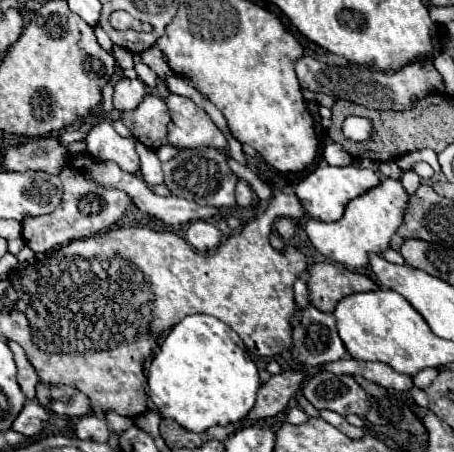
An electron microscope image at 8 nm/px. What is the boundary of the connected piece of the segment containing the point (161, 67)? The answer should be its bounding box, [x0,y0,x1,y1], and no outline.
[142,46,174,82]

